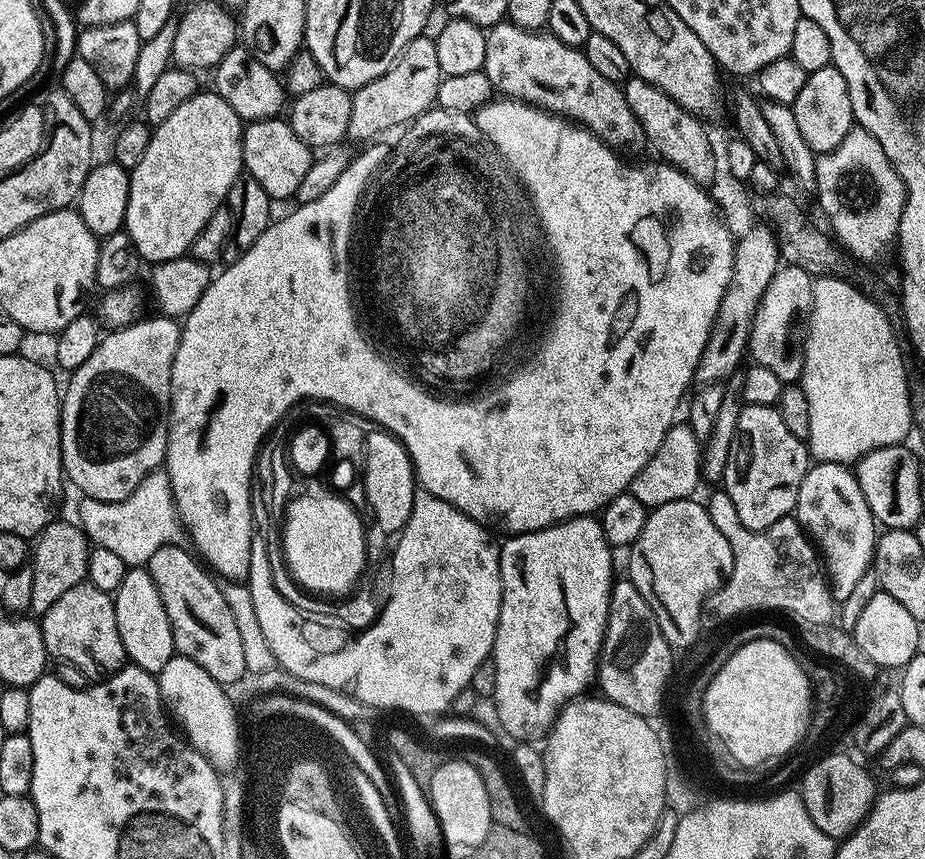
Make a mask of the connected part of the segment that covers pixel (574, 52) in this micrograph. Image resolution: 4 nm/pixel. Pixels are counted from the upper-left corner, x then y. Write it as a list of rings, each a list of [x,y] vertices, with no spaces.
[[[511,22],[492,25],[486,32],[486,62],[482,70],[501,97],[525,101],[579,122],[617,153],[645,147],[644,131],[626,102],[623,87],[602,78],[579,47],[566,45],[547,31],[520,28]]]

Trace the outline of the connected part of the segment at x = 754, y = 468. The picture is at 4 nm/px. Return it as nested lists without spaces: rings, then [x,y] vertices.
[[[744,404],[738,414],[738,426],[724,471],[722,491],[734,502],[742,526],[764,532],[784,516],[792,516],[798,502],[802,478],[810,467],[810,453],[805,441],[790,434],[776,406]]]

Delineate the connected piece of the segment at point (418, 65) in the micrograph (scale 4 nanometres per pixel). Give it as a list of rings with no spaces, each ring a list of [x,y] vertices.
[[[421,34],[407,44],[381,76],[352,92],[352,109],[347,139],[372,140],[391,128],[399,129],[436,104],[442,73],[438,66],[436,41],[431,35]]]

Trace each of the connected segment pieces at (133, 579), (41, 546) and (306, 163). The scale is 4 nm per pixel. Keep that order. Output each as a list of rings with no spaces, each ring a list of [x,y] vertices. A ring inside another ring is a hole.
[[[129,567],[122,578],[122,586],[114,594],[118,634],[122,634],[124,655],[135,667],[159,674],[174,654],[172,627],[166,618],[158,586],[147,567]]]
[[[59,518],[48,521],[48,525],[35,537],[34,551],[30,556],[33,589],[29,609],[33,617],[43,616],[46,610],[50,610],[50,606],[54,606],[54,602],[58,602],[58,598],[62,598],[62,594],[66,594],[66,590],[70,590],[70,586],[78,586],[87,581],[89,551],[90,541],[79,523],[71,524]]]
[[[284,118],[251,121],[244,129],[243,171],[255,178],[258,186],[266,190],[273,201],[280,202],[295,197],[306,170],[310,170],[314,159],[313,149],[309,148],[298,134],[294,134],[291,124]]]

